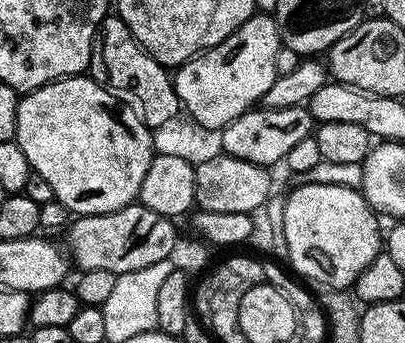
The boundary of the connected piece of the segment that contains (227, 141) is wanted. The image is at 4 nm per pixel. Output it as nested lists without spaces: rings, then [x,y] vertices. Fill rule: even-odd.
[[[308,106],[267,107],[244,111],[235,121],[222,127],[222,152],[243,161],[258,163],[261,167],[272,168],[273,163],[280,164],[296,144],[311,135],[315,120]]]

